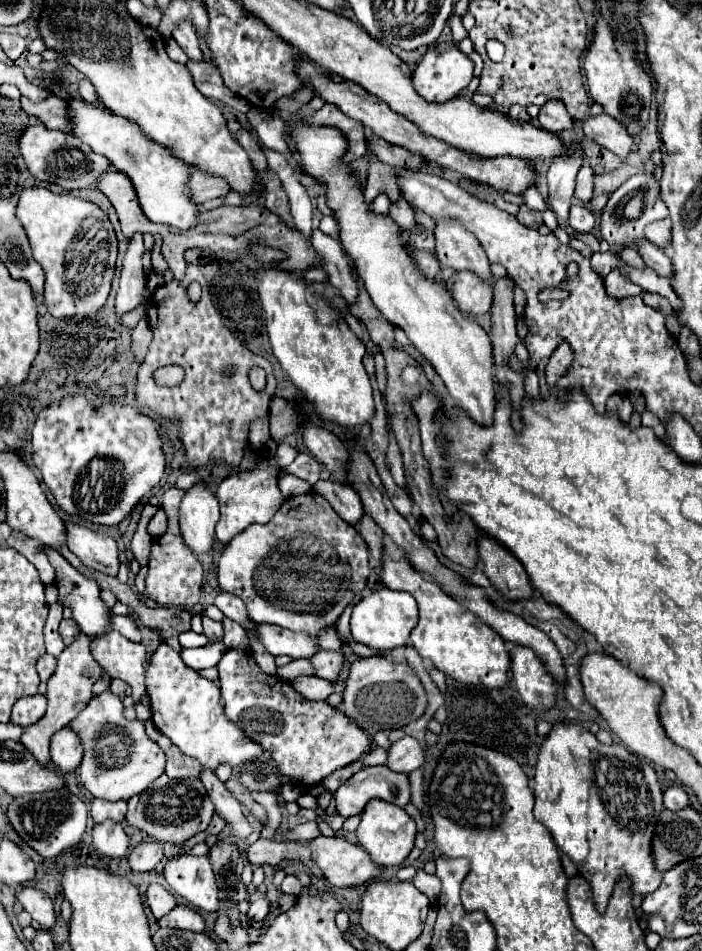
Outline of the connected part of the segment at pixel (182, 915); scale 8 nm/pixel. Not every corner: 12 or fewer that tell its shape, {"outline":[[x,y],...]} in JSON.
{"outline":[[178,903],[158,925],[204,931],[204,919]]}

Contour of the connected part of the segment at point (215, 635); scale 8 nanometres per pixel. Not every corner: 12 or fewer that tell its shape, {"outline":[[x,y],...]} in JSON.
{"outline":[[202,613],[204,635],[208,641],[222,639],[222,623],[210,621]]}

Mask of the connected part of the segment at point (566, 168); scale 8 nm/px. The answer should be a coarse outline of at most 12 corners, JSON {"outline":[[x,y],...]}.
{"outline":[[560,157],[548,169],[548,205],[568,219],[584,157]]}

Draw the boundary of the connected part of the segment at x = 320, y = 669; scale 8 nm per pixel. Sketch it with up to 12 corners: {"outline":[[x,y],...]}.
{"outline":[[342,651],[310,657],[318,677],[334,683],[342,671]]}

